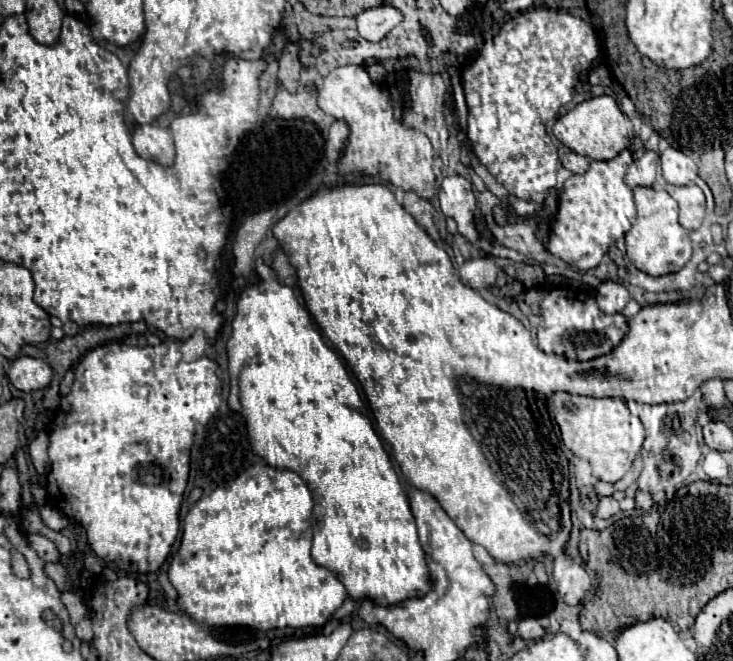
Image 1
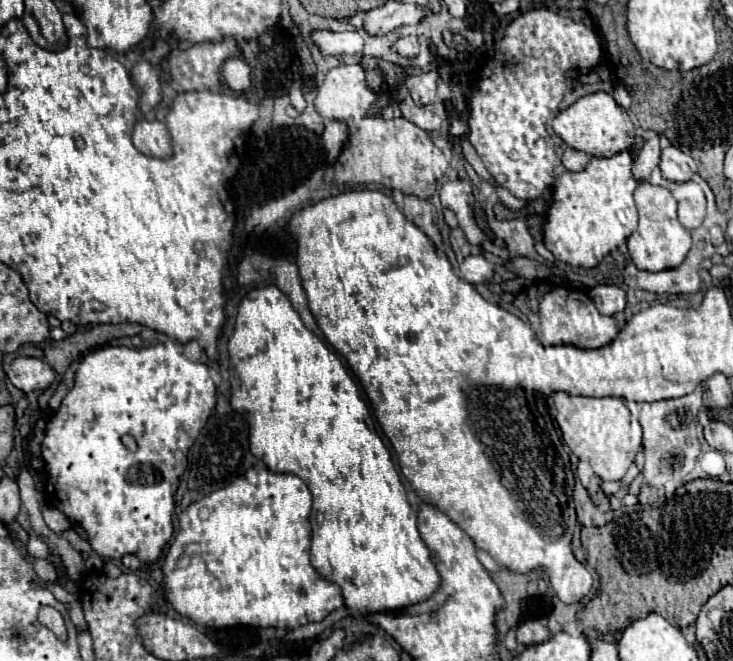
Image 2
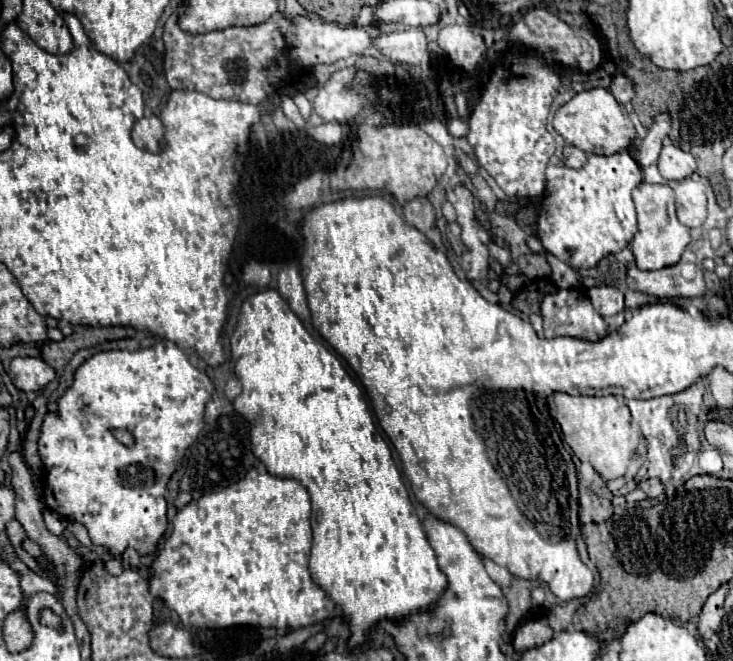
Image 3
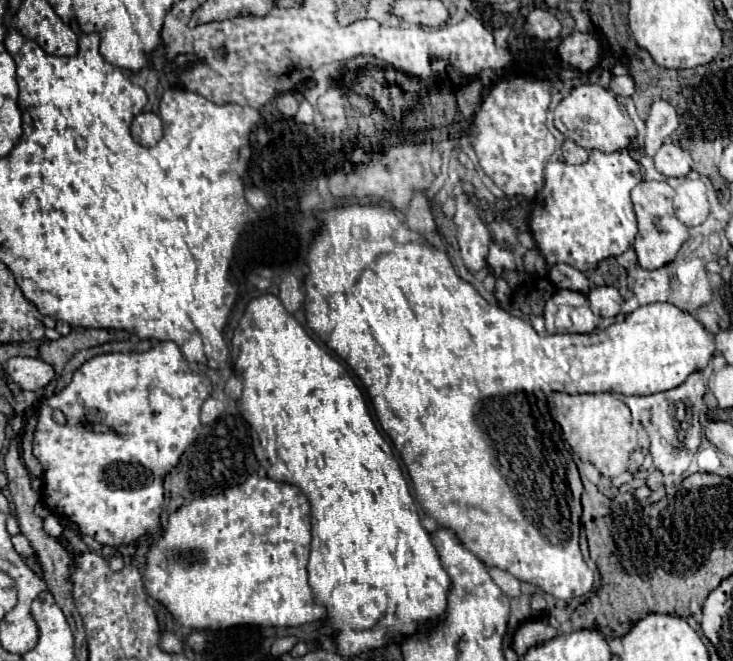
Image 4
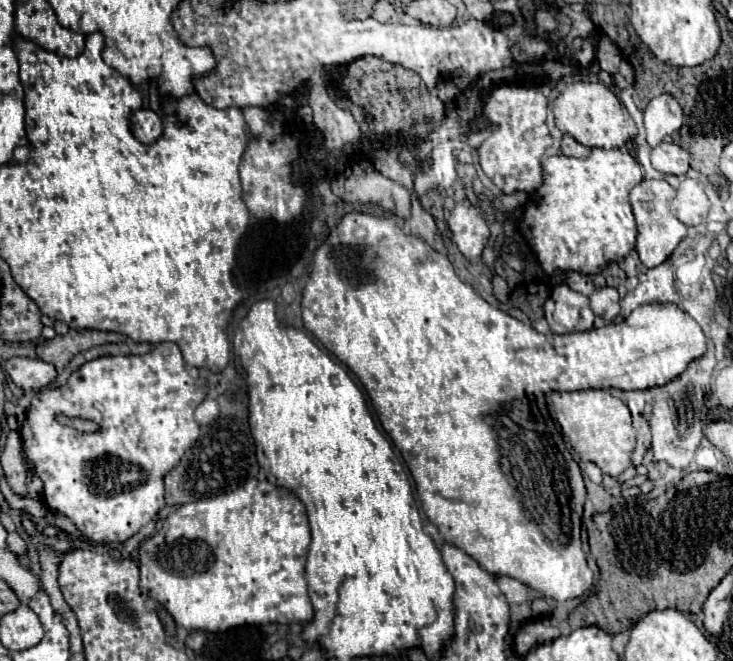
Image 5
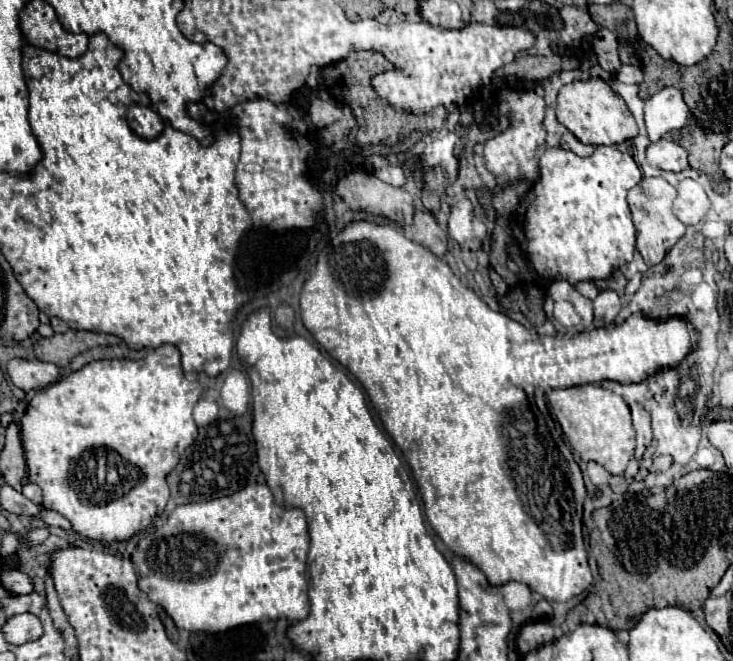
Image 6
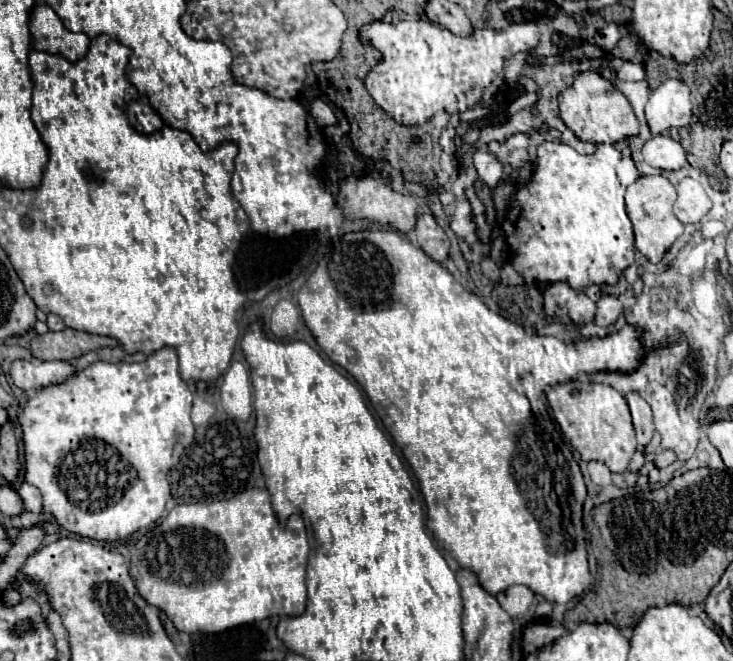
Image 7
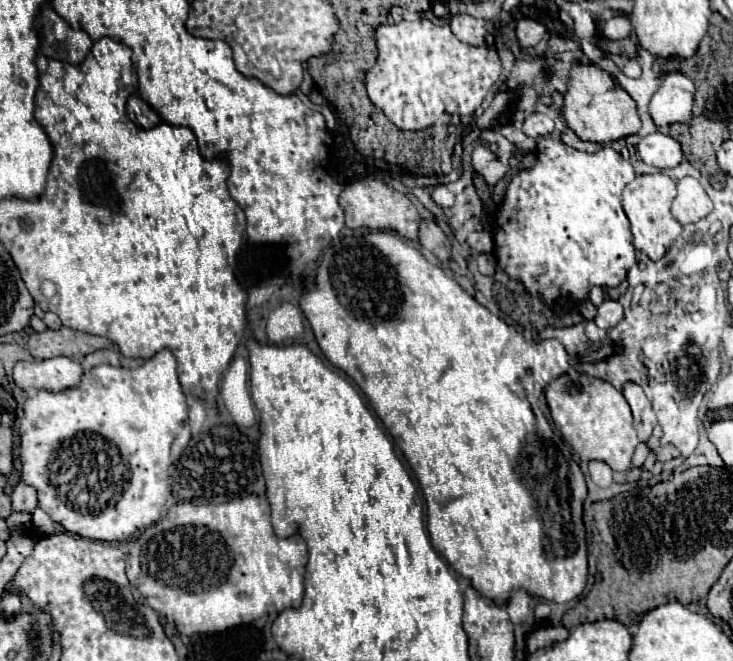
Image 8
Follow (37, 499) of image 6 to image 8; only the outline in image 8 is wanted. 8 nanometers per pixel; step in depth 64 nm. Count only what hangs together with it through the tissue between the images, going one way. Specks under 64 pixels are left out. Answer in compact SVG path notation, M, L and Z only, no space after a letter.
M18 484L12 492L12 512L28 512L34 504L38 504L36 490L32 486Z

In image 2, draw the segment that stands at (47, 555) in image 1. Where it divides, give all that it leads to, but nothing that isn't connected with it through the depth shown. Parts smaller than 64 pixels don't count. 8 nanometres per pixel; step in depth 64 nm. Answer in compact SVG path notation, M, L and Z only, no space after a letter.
M30 536L26 548L28 548L28 552L30 552L34 558L48 558L48 556L50 556L50 550L48 550L48 546L44 544L44 540L40 540L40 538L36 538L36 536Z

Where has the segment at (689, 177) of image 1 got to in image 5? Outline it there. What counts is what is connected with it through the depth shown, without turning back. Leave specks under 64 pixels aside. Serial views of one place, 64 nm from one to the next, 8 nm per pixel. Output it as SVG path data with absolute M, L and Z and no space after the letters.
M660 142L656 148L652 148L650 152L650 160L652 160L652 166L662 172L662 174L676 174L676 176L682 176L688 172L688 160L690 160L690 154L672 144L672 142Z

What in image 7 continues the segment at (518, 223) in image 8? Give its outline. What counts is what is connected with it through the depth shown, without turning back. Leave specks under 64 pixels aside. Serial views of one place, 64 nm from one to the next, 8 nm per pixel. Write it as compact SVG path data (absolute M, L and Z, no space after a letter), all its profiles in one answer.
M542 142L538 146L538 156L536 156L536 164L534 164L534 172L530 176L530 180L526 184L522 184L520 188L516 188L512 192L512 204L506 212L506 218L502 222L502 232L504 232L504 238L506 238L506 244L512 252L512 258L510 258L510 266L526 280L528 286L536 286L538 282L546 282L546 284L552 284L552 282L566 282L568 286L572 286L576 292L584 292L590 284L616 284L620 274L634 262L634 232L632 232L632 222L626 214L626 206L624 206L624 192L626 188L636 182L638 178L638 170L632 162L632 158L626 158L622 156L612 144L598 144L598 150L590 156L586 154L578 154L572 146L566 146L562 142Z

